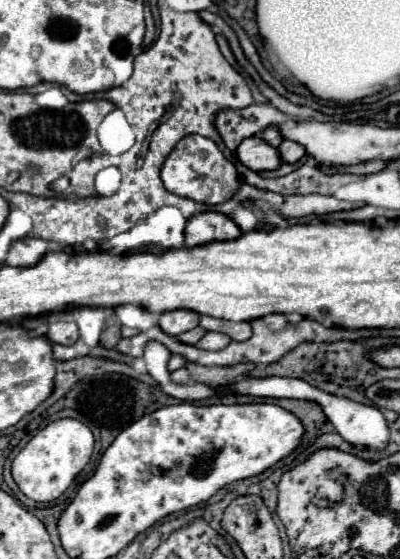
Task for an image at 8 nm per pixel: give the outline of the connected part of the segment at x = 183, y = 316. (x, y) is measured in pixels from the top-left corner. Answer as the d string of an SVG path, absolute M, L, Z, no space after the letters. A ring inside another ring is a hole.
M172 310L172 312L162 312L158 318L158 326L170 334L170 336L180 336L182 332L188 332L198 326L200 314L190 312L190 310Z

